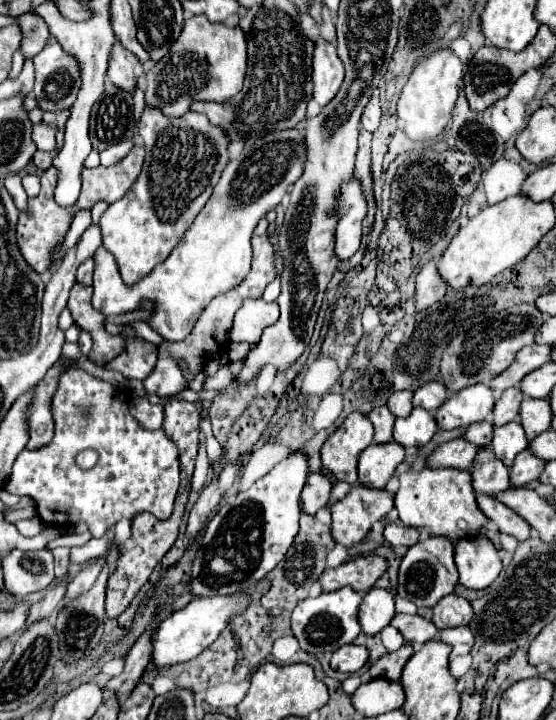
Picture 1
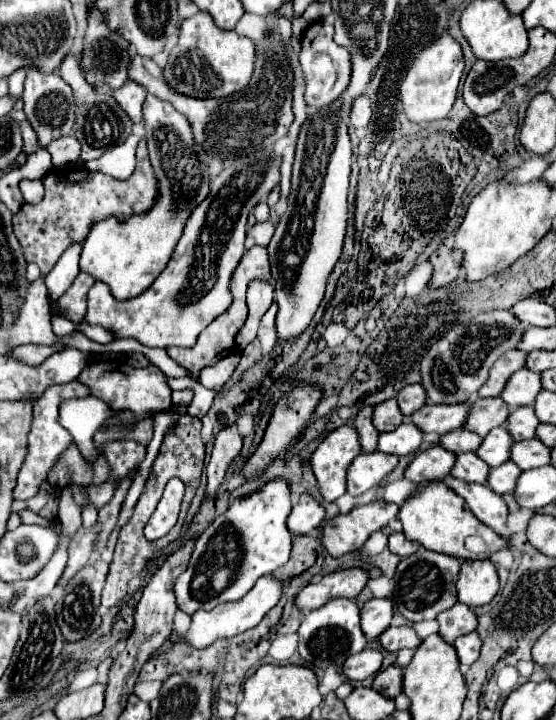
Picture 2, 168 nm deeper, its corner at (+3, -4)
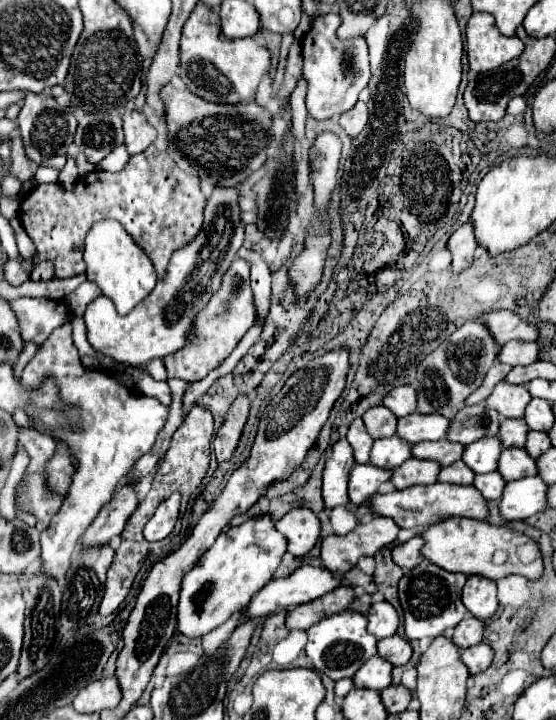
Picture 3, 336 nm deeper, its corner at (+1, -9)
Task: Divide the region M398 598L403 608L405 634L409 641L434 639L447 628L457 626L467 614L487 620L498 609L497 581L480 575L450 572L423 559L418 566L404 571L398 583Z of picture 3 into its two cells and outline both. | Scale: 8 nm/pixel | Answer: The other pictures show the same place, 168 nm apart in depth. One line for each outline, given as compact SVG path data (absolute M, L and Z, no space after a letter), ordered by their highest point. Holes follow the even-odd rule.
M423 559L418 566L404 571L398 583L398 598L403 608L405 634L409 641L434 639L447 628L454 628L467 615L462 601L462 588L467 575L450 572Z
M469 575L462 588L462 601L467 614L487 620L498 609L497 581L480 575Z

